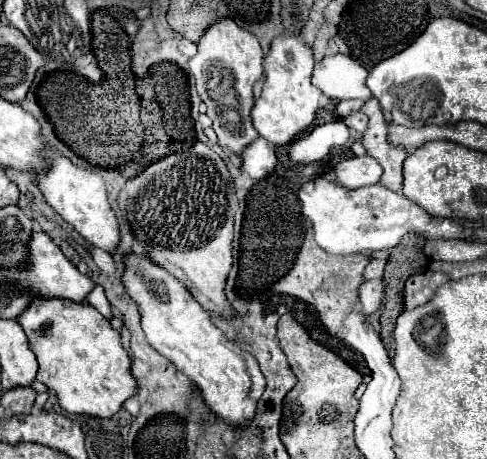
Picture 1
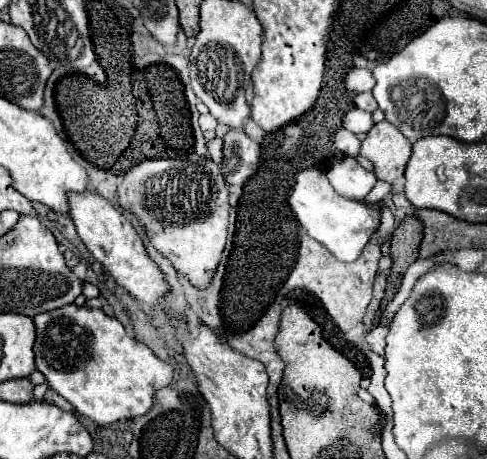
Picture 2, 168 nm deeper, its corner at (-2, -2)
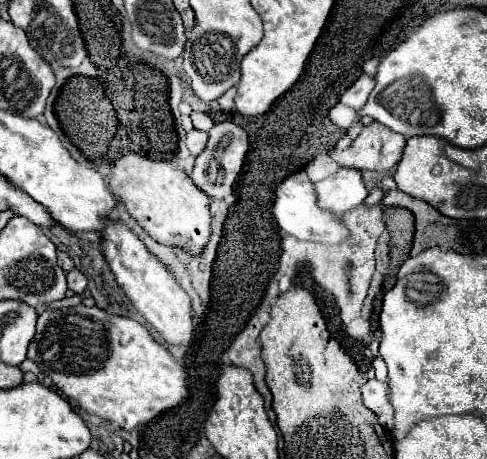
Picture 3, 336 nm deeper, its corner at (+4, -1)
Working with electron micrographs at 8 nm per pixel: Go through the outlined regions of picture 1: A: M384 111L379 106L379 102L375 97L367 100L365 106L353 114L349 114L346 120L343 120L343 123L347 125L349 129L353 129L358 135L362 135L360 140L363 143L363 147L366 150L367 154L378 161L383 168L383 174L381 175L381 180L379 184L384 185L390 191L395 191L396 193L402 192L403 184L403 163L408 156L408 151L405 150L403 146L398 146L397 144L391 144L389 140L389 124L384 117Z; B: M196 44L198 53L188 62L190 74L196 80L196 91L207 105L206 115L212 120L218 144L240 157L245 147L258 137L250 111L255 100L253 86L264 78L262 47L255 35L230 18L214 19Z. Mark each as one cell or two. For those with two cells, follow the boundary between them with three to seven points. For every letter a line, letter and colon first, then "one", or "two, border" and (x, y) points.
A: two, border (360, 110), (367, 116), (367, 126), (362, 134)
B: one

